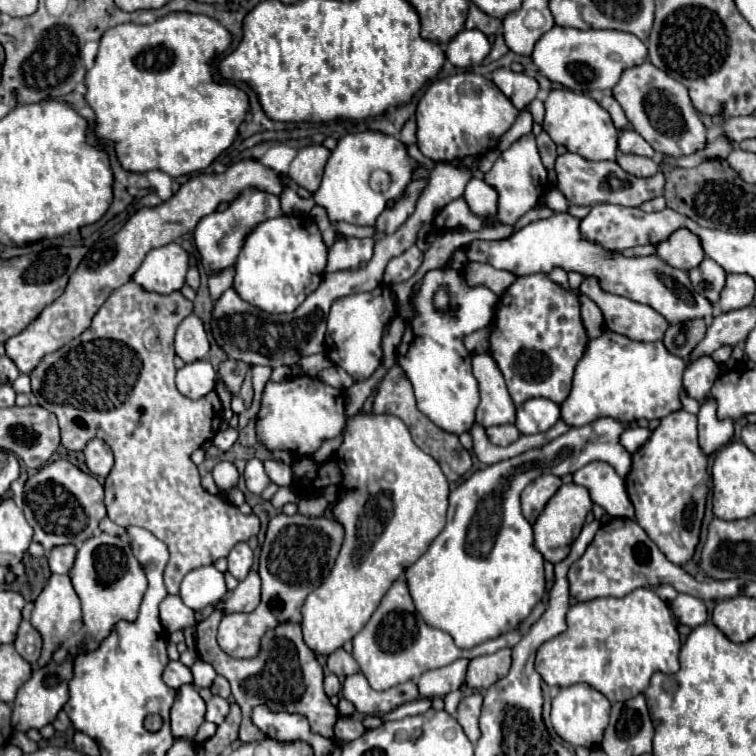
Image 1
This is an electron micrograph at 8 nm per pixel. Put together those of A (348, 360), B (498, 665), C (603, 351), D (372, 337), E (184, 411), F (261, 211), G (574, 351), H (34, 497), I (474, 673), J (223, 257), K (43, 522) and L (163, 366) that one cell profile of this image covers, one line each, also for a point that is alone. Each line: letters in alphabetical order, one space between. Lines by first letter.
A D
B I
C
E L
F J
G
H K

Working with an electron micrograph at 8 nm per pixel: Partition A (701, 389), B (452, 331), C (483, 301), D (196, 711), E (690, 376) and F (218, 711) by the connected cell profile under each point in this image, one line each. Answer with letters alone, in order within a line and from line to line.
A E
B C
D
F

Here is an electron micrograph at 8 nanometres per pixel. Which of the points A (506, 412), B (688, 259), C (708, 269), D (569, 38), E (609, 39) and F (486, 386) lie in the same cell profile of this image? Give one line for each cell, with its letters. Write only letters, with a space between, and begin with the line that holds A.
A F
B
C
D E

